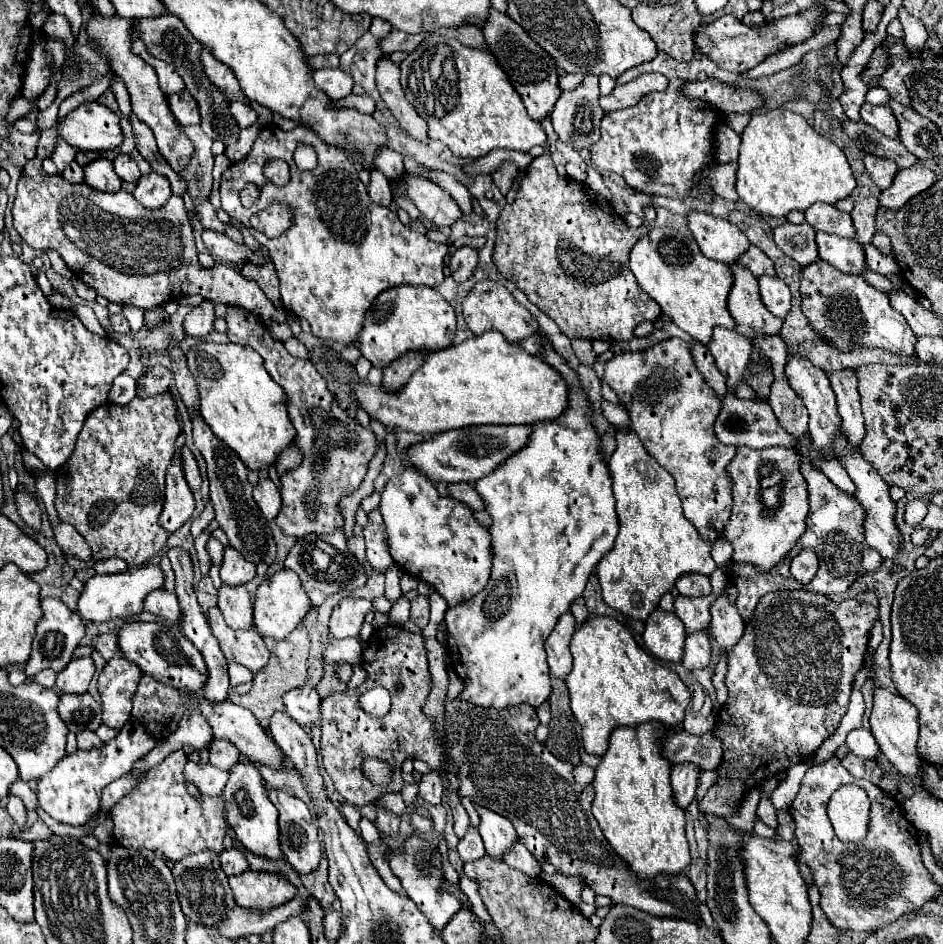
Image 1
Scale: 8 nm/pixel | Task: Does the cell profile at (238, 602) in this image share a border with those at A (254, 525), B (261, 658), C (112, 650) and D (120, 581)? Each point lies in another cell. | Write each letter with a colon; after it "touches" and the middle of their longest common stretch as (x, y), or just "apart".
A: apart
B: touches (227, 624)
C: apart
D: apart

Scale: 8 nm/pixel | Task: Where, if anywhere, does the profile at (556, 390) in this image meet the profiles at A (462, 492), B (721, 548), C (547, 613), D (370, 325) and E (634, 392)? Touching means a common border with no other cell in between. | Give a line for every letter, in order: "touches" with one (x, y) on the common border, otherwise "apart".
A: apart
B: apart
C: touches (566, 384)
D: touches (440, 349)
E: apart

